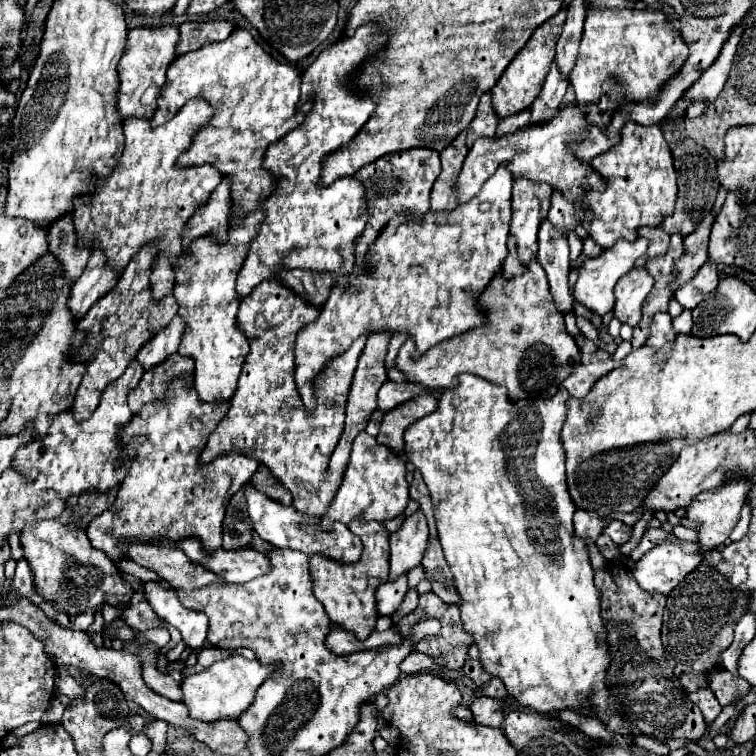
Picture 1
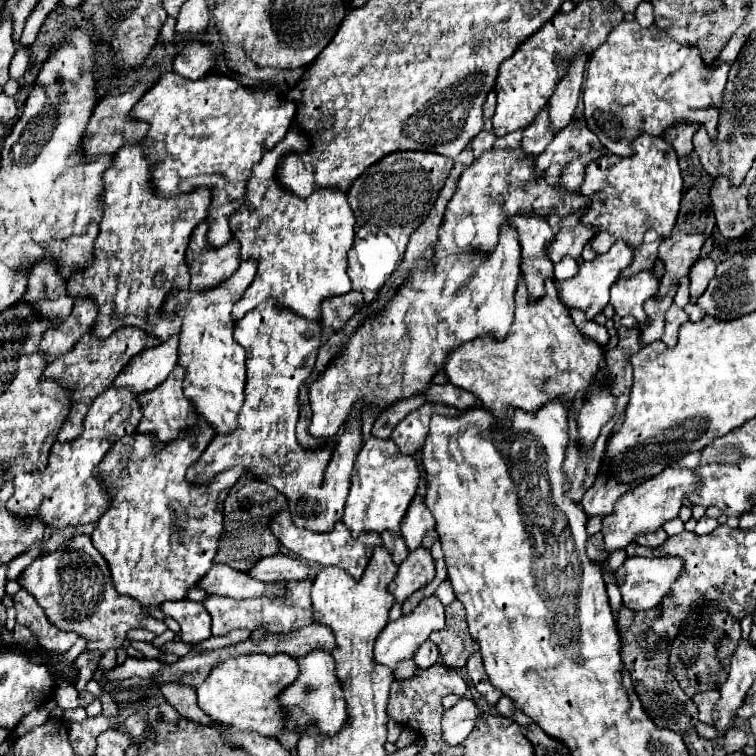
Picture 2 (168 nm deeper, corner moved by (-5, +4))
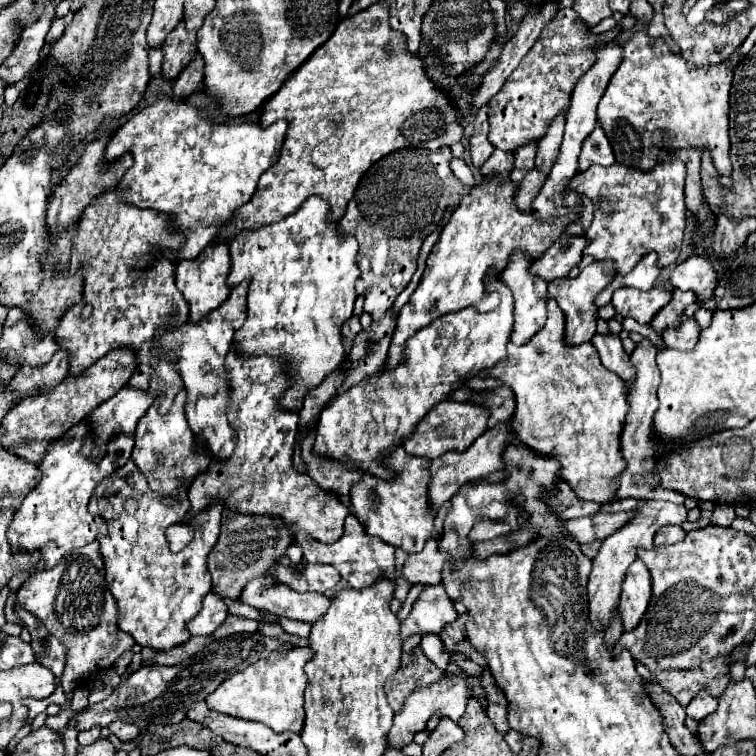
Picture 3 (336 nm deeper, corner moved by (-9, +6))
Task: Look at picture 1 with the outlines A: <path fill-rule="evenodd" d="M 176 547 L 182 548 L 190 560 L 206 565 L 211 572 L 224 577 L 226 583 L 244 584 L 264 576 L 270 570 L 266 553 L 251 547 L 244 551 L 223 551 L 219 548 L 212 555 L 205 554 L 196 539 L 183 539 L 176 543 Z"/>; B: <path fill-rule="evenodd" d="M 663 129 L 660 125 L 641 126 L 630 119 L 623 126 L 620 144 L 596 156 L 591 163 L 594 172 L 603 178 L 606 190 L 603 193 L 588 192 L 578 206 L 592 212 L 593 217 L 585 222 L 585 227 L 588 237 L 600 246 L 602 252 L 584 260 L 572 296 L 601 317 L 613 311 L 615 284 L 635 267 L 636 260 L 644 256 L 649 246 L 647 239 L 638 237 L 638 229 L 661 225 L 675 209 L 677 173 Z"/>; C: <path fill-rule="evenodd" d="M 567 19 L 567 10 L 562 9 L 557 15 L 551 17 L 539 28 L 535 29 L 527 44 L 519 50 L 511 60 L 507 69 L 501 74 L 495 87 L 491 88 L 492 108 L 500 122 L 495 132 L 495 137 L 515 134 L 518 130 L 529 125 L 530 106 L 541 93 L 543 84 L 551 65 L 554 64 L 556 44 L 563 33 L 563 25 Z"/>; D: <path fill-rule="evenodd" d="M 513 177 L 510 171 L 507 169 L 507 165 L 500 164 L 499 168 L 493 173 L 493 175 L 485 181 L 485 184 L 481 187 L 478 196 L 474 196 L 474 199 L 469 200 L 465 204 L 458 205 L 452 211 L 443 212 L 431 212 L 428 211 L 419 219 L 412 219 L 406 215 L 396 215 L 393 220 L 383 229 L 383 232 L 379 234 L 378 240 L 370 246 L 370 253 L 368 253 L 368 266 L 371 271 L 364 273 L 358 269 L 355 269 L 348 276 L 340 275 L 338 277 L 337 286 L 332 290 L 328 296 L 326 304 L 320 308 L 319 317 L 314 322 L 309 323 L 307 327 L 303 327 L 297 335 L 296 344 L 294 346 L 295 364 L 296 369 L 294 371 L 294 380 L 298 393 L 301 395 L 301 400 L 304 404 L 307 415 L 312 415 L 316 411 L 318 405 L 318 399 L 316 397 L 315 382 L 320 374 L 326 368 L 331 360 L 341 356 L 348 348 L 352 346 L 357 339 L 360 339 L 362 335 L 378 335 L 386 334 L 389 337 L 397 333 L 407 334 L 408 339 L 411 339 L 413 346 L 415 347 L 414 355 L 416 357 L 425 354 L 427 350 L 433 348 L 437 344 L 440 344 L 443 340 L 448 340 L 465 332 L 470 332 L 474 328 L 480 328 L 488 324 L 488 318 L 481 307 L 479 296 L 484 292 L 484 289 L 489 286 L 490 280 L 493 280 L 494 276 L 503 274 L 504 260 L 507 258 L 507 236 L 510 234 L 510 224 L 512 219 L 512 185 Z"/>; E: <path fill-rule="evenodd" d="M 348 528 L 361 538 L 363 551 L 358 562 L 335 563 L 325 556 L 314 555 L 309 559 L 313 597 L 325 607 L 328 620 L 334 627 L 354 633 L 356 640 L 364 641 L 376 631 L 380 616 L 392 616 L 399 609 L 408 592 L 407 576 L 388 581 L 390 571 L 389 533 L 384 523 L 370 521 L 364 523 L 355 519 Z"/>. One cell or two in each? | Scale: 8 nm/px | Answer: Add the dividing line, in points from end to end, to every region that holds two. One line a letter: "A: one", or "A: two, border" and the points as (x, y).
A: one
B: two, border (637, 238), (631, 240), (617, 239), (611, 245), (602, 249)
C: two, border (529, 109), (514, 114), (500, 119)
D: one
E: two, border (387, 581), (381, 583), (374, 591), (375, 606), (380, 615)

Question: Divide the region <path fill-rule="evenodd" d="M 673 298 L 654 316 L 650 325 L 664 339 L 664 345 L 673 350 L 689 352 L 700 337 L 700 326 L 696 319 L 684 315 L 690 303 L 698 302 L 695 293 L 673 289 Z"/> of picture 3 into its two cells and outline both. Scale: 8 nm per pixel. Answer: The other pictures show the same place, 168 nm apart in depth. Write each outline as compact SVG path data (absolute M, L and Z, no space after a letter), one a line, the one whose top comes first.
M673 289L672 291L673 298L670 299L670 302L664 308L660 309L660 312L654 316L649 325L660 335L668 329L677 329L680 327L684 309L690 303L698 302L695 293L691 291L681 291L678 289Z
M683 315L681 326L677 329L668 329L661 334L664 345L673 350L689 352L693 350L700 337L700 326L696 319L690 319Z

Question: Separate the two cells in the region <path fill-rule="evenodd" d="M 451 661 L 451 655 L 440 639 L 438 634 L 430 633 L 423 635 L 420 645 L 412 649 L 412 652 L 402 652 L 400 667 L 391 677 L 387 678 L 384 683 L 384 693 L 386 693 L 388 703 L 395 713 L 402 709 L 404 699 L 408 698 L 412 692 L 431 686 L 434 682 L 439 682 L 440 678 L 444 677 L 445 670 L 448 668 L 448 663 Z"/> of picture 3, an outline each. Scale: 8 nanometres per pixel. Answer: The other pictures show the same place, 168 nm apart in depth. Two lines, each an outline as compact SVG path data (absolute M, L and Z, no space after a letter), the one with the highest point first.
M430 633L428 635L423 635L419 646L426 657L431 660L437 668L440 668L442 671L448 668L451 655L448 650L445 649L442 639L440 639L438 634Z
M419 645L410 653L403 651L400 667L384 683L384 693L392 710L398 713L402 709L404 699L412 692L439 682L440 678L444 677L444 673L445 671L437 668L426 657Z

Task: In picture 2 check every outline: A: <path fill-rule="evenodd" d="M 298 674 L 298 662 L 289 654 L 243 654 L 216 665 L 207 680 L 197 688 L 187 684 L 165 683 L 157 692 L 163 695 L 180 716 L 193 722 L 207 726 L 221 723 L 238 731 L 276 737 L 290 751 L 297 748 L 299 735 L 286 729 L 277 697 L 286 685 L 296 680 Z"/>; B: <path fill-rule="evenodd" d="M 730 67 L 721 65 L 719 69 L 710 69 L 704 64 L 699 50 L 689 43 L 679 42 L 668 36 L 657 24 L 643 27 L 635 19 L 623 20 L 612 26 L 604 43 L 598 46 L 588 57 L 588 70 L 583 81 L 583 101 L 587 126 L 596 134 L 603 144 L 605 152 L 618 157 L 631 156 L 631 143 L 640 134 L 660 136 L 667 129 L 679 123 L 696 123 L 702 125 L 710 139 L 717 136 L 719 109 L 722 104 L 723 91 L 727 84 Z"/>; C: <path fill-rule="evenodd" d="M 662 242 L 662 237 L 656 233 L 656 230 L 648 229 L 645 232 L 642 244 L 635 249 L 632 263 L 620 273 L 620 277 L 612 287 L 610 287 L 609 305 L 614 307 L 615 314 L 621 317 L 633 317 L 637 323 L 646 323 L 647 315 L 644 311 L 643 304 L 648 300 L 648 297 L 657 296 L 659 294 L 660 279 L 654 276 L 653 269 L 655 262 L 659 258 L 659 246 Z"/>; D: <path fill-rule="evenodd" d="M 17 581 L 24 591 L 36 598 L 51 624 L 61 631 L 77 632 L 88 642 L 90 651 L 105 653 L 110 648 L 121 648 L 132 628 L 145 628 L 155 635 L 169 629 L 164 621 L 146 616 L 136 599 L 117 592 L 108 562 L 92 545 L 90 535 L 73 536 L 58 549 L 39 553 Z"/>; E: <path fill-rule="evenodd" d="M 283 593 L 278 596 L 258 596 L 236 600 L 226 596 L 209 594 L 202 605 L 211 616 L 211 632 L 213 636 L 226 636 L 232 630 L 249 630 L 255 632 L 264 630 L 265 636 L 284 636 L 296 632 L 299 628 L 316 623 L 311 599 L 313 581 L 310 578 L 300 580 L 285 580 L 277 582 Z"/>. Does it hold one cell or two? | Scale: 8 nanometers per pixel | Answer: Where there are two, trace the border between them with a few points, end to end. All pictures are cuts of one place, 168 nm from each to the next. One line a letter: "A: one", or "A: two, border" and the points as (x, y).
A: two, border (195, 688), (197, 705), (214, 723)
B: one
C: two, border (652, 271), (642, 270), (634, 275), (620, 277)
D: one
E: one

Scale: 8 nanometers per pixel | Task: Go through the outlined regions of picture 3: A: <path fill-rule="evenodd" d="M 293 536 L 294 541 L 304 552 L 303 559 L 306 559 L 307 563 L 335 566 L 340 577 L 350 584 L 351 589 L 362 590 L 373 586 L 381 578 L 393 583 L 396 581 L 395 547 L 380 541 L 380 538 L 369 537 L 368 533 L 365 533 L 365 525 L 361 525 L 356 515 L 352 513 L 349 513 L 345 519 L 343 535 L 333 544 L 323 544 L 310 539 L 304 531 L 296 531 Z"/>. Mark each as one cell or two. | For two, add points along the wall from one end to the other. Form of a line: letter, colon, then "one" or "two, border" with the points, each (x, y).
A: one

